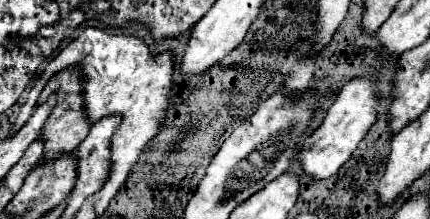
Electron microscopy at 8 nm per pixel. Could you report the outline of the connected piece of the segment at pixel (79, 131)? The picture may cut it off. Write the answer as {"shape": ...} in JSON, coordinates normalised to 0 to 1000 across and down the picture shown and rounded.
{"shape":[[[156,320],[156,329],[142,329],[133,347],[123,347],[109,393],[100,402],[86,475],[100,475],[109,466],[109,447],[119,429],[133,429],[133,475],[119,511],[119,530],[105,548],[100,584],[95,584],[95,612],[100,612],[100,658],[105,658],[105,685],[100,685],[100,731],[128,731],[147,703],[160,703],[170,694],[188,648],[193,630],[207,612],[207,584],[212,566],[202,557],[202,530],[198,530],[198,502],[193,502],[193,438],[188,438],[188,374],[184,374],[184,347],[174,338],[174,320]]]}

